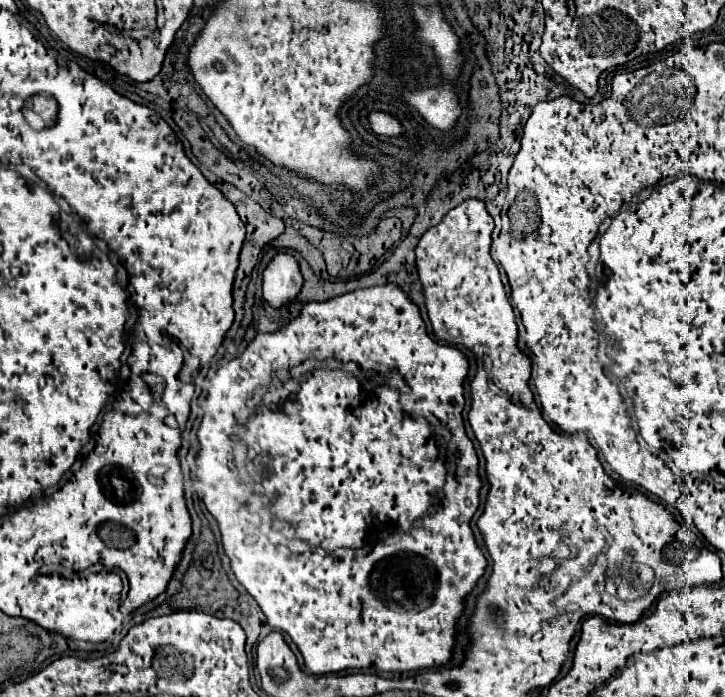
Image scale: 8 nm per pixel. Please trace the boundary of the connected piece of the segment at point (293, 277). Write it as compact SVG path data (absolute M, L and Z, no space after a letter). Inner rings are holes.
M277 254L263 272L263 298L271 308L289 306L295 302L303 286L297 260L289 254Z

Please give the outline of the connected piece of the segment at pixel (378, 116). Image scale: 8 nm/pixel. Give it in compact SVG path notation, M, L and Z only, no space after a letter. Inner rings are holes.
M373 112L369 116L369 122L371 122L373 132L379 136L399 136L403 132L399 120L395 120L393 116L387 116L383 112Z

